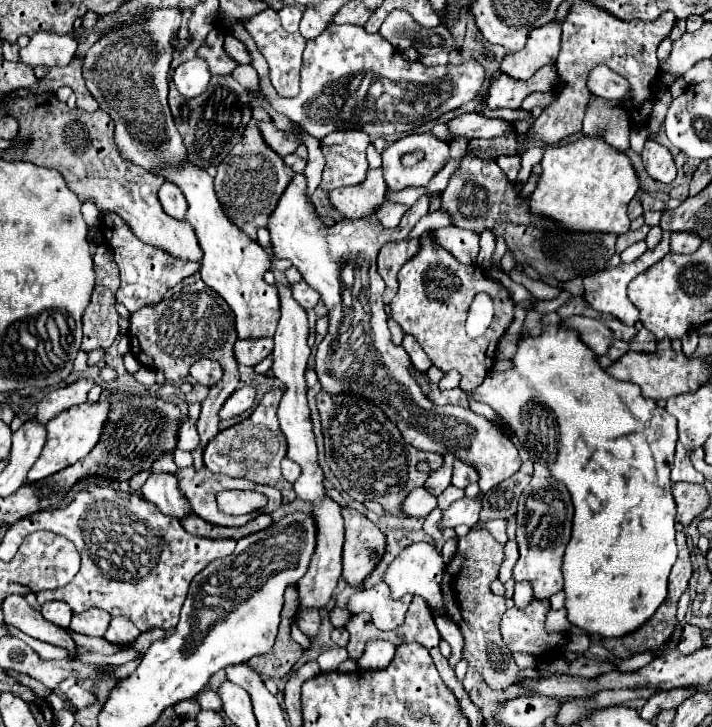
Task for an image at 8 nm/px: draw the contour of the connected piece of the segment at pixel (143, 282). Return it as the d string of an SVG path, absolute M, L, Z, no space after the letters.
M117 213L103 215L103 239L109 245L109 249L115 257L115 263L119 267L119 275L121 275L121 283L119 283L115 297L129 311L137 311L147 305L157 305L163 299L163 295L167 293L167 289L171 289L185 277L193 275L195 271L199 271L197 263L177 261L159 249L151 249L149 245L143 245L139 239L135 239L131 229L125 225L125 221Z

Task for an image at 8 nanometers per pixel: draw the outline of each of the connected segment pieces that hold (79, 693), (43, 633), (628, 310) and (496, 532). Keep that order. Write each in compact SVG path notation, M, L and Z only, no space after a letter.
M73 687L73 705L77 709L83 709L83 707L89 707L91 703L95 701L95 695L85 695L85 691L81 687Z
M11 595L3 601L1 609L3 609L3 623L5 625L17 627L19 631L23 631L29 637L35 637L45 643L59 645L59 647L67 649L69 659L73 659L81 653L79 647L75 645L75 641L71 639L71 635L67 633L67 629L61 629L61 627L45 621L43 615L25 601L25 597Z
M663 233L663 239L659 241L659 245L651 251L645 251L637 261L633 263L621 263L615 269L605 269L605 271L597 271L587 275L585 281L585 301L601 313L611 313L613 317L617 317L619 321L623 321L625 325L635 325L635 321L639 321L639 311L635 309L635 305L631 305L629 297L627 297L627 285L629 281L633 281L639 273L645 273L651 265L655 265L659 259L663 259L663 255L669 251L669 235L671 233Z
M489 519L489 521L477 521L475 523L477 529L487 529L495 541L505 543L507 541L507 533L505 533L505 521L503 519Z

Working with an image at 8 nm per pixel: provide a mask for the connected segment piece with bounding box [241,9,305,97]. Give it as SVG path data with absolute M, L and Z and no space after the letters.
M275 9L259 11L257 15L253 15L249 19L241 19L241 23L247 29L247 33L253 37L261 55L267 59L269 69L271 69L271 83L273 83L275 91L281 97L295 97L299 93L299 69L301 69L301 55L303 55L305 37L299 35L299 31L297 33L285 31L281 27L281 19Z

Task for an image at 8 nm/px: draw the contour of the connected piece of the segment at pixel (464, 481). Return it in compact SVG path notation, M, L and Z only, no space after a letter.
M455 459L455 463L453 463L453 487L465 489L469 483L475 483L475 481L479 481L477 471L471 465L463 463L461 459Z

